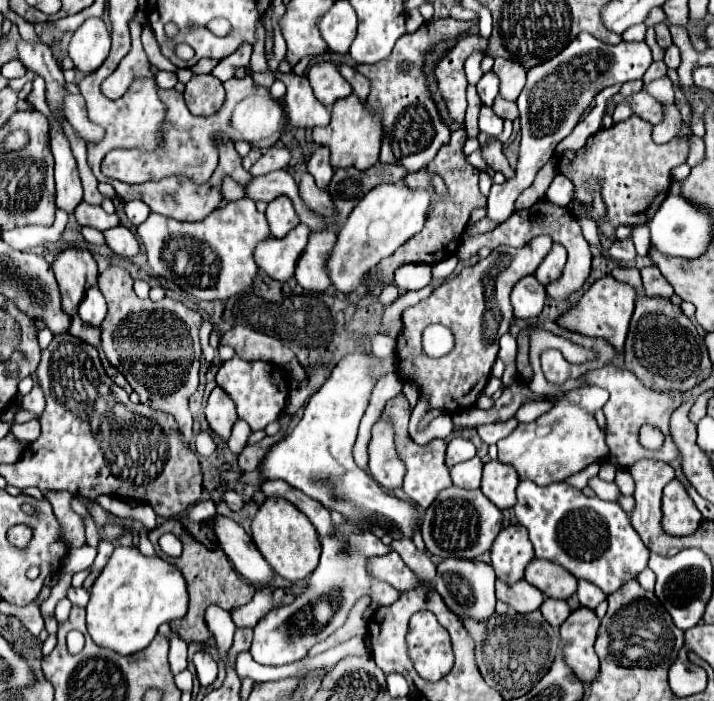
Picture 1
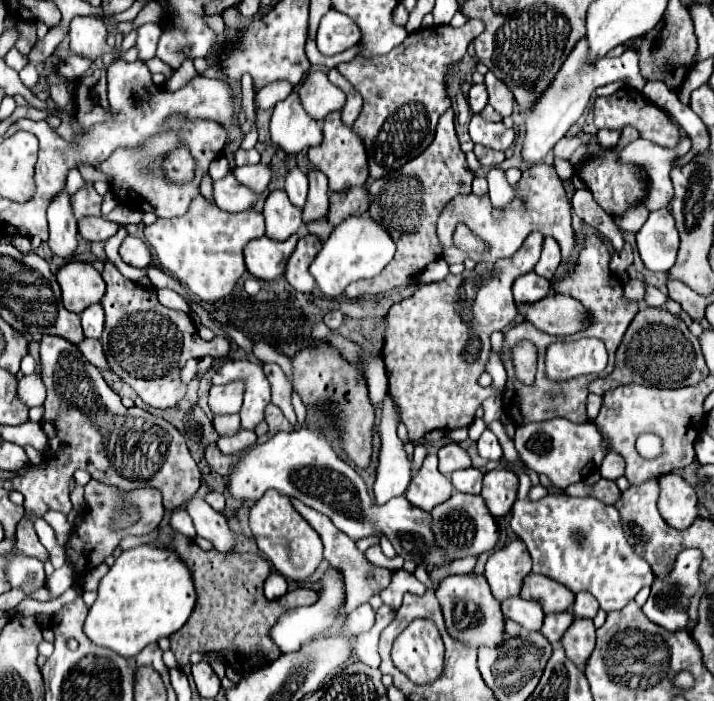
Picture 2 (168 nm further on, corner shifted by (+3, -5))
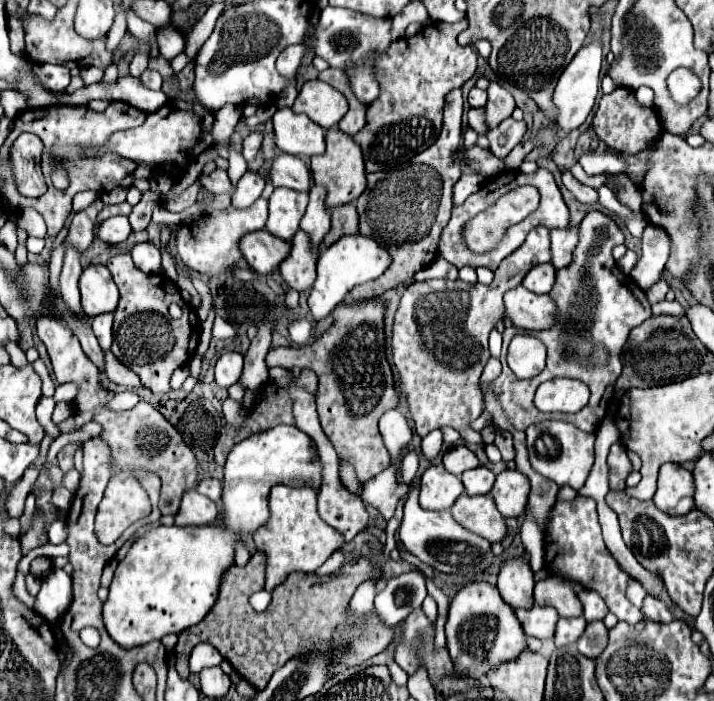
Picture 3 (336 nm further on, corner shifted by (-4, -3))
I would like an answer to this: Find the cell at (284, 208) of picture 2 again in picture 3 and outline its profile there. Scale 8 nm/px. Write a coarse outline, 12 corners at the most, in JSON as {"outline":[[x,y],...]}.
{"outline":[[277,187],[265,229],[289,241],[305,213],[307,193]]}

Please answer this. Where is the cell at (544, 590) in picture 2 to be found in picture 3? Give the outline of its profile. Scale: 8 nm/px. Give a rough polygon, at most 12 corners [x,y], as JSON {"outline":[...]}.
{"outline":[[555,577],[535,585],[535,603],[559,617],[579,617],[581,601]]}

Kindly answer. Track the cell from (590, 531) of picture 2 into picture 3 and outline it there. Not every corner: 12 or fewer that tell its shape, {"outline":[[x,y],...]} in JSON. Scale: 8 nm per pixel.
{"outline":[[591,497],[557,501],[545,527],[551,571],[597,591],[629,625],[643,613],[605,549]]}

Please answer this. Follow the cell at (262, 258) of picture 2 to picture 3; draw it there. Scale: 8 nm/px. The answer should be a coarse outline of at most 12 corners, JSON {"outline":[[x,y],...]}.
{"outline":[[261,229],[239,249],[249,267],[269,275],[289,255],[289,243]]}

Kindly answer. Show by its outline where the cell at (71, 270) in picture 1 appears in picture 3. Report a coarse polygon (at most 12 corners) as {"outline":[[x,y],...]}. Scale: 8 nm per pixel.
{"outline":[[105,265],[79,279],[89,317],[113,313],[119,291]]}

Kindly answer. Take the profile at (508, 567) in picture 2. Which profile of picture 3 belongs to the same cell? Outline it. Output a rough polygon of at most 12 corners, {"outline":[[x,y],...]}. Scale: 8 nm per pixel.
{"outline":[[523,557],[501,565],[497,589],[511,609],[531,609],[533,571]]}

